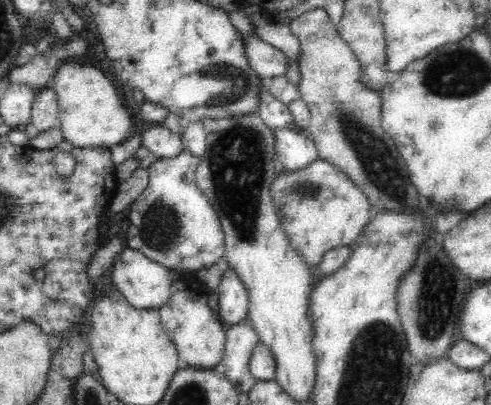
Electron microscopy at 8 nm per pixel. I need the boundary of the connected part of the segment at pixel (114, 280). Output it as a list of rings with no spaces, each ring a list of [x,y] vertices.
[[[124,248],[110,268],[107,281],[127,302],[138,309],[158,309],[171,298],[171,277],[169,269],[148,259],[133,248]]]

